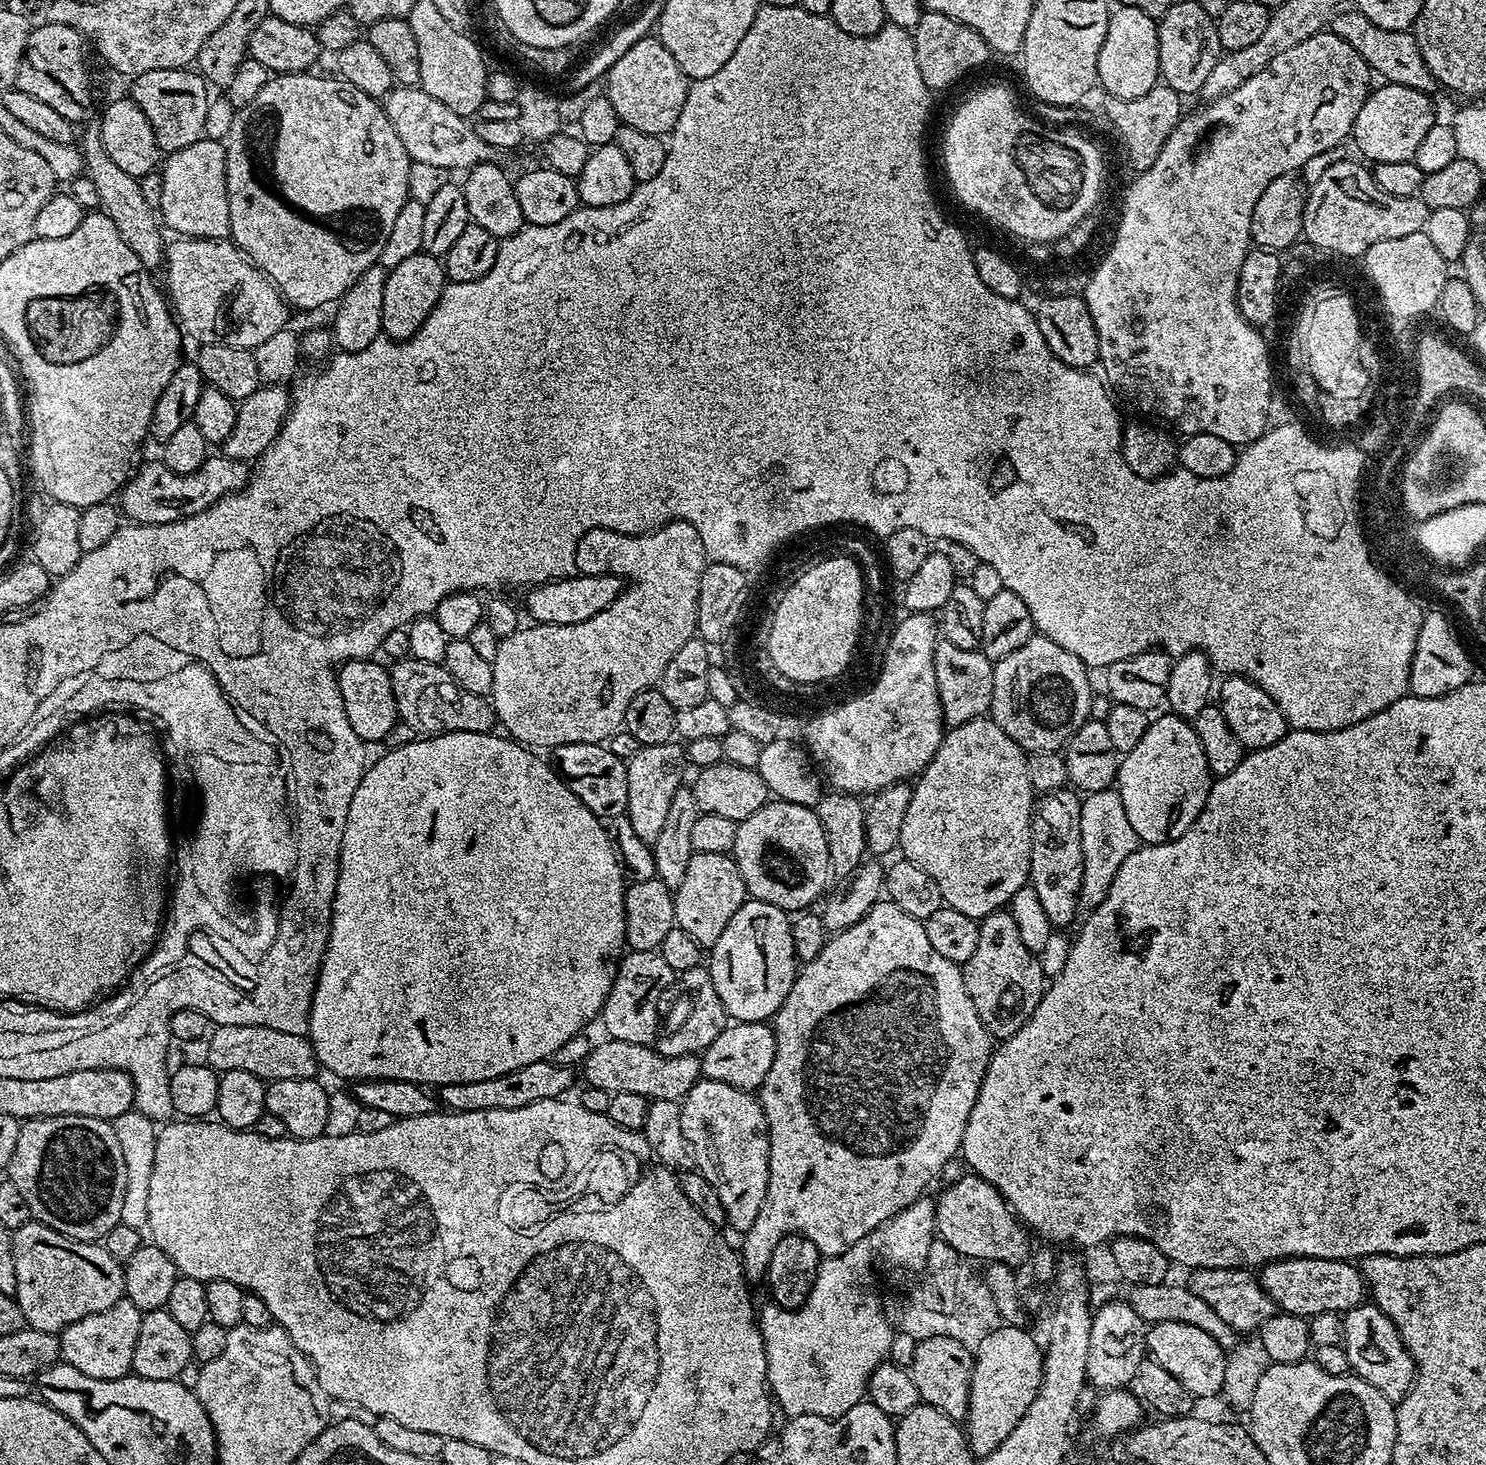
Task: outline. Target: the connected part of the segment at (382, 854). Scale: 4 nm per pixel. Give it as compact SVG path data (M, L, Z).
M442 732L417 738L406 746L387 749L376 761L369 763L364 770L362 782L358 782L358 790L354 790L354 798L350 801L350 814L346 814L346 834L342 834L342 854L338 870L338 886L332 903L332 925L328 949L320 967L320 975L316 978L316 989L310 1006L310 1018L306 1036L311 1041L313 1052L319 1067L325 1072L333 1072L344 1080L359 1082L362 1080L401 1080L421 1086L439 1086L442 1084L461 1084L462 1082L486 1082L486 1078L498 1078L498 1074L510 1074L510 1070L522 1070L522 1066L530 1066L530 1062L547 1060L555 1057L558 1046L564 1045L572 1036L581 1035L591 1020L595 1021L604 1009L606 998L610 994L610 986L616 977L616 966L620 963L626 948L624 931L624 889L626 877L620 866L620 858L608 837L608 829L596 816L562 782L562 778L551 763L536 764L536 760L525 745L516 743L507 735L496 736L492 732Z

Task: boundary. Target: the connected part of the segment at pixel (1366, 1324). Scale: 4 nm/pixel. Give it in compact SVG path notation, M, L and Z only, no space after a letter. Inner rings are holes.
M1365 1302L1359 1308L1351 1308L1343 1313L1344 1335L1342 1343L1350 1358L1350 1369L1361 1380L1370 1382L1390 1401L1398 1402L1411 1390L1416 1379L1416 1363L1406 1350L1394 1322L1381 1309L1371 1302Z

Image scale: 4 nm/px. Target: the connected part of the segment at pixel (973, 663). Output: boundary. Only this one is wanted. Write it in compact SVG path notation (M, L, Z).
M941 639L934 650L934 682L938 686L940 699L940 713L944 716L944 723L948 728L957 728L971 720L978 720L989 715L991 699L994 691L993 661L986 658L986 654L979 650L961 650L954 646L954 642Z

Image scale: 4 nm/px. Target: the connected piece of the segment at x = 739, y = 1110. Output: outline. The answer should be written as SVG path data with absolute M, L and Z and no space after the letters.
M699 1079L695 1086L679 1101L680 1117L682 1118L682 1134L686 1134L686 1142L692 1149L692 1162L695 1171L706 1178L710 1186L718 1192L718 1199L722 1202L722 1210L726 1210L727 1227L737 1228L740 1234L750 1231L754 1226L754 1218L764 1205L766 1190L768 1189L768 1155L770 1142L768 1141L768 1123L759 1099L751 1092L743 1092L724 1082Z

